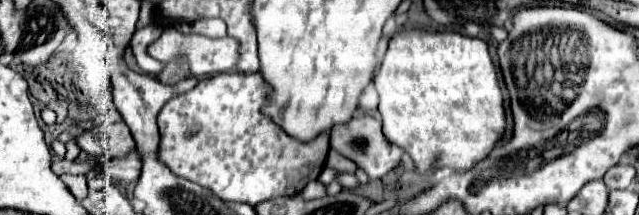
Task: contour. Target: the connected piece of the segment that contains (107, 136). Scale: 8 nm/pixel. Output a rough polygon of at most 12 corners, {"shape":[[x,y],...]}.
{"shape":[[99,125],[75,137],[93,157],[125,157],[135,147],[129,127]]}

